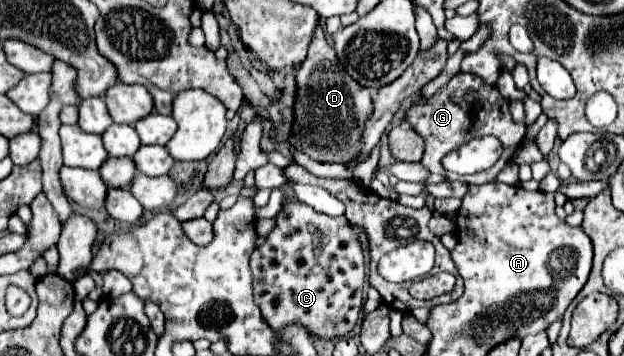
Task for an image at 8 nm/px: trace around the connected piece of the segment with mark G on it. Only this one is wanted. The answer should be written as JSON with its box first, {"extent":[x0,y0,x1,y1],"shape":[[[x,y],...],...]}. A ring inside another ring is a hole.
{"extent":[406,73,526,185],"shape":[[[458,73],[454,75],[444,87],[440,87],[432,97],[420,97],[408,111],[406,111],[406,121],[410,123],[410,127],[424,139],[426,149],[424,149],[424,157],[422,157],[422,165],[430,171],[430,173],[438,173],[442,177],[446,177],[448,181],[466,181],[469,185],[480,185],[490,183],[496,179],[498,171],[514,157],[518,145],[524,139],[526,133],[526,125],[524,123],[516,123],[510,115],[510,105],[508,99],[504,99],[500,95],[500,91],[494,85],[484,83],[478,75],[474,73]],[[476,135],[494,135],[504,143],[504,153],[498,159],[496,167],[475,173],[472,175],[459,175],[456,173],[444,171],[442,169],[442,157],[452,151],[452,147],[460,147],[462,143],[474,139]]]}

